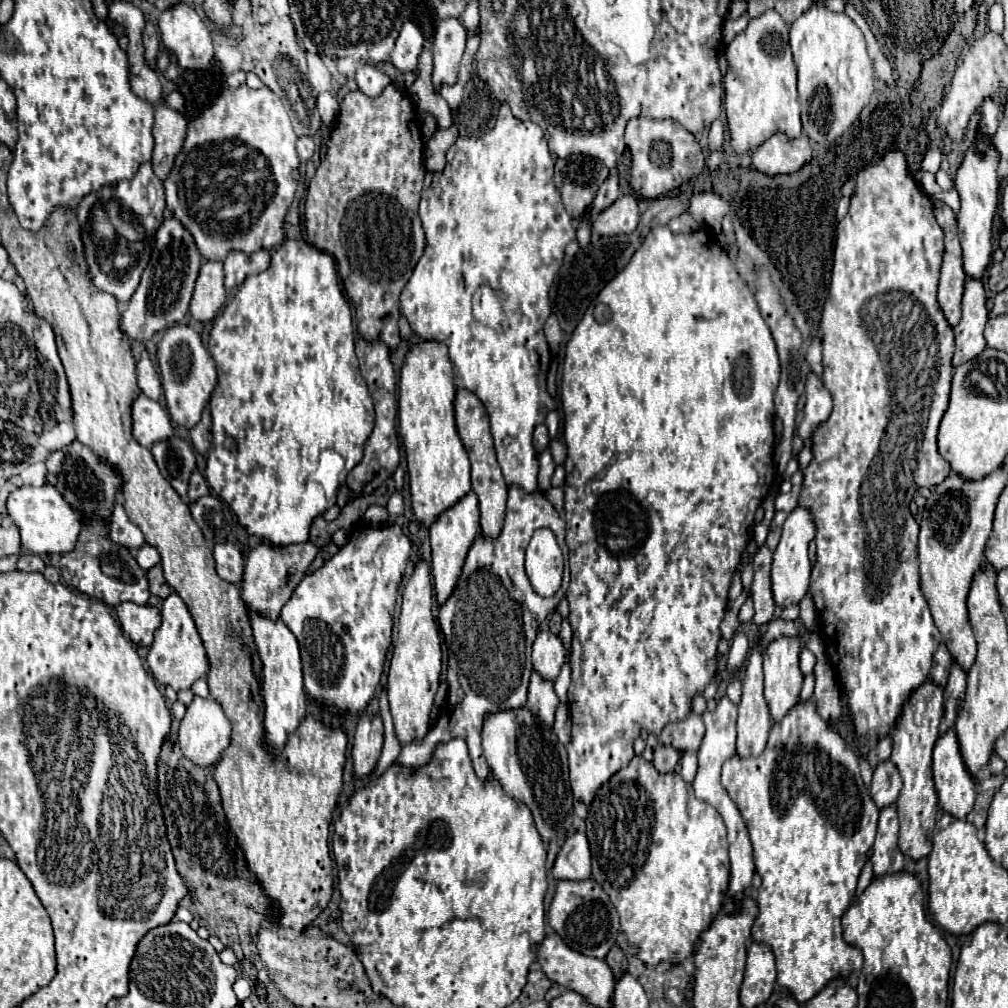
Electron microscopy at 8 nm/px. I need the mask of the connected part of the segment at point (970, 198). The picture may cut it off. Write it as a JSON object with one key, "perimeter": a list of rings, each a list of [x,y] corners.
{"perimeter":[[[994,147],[984,157],[978,157],[972,149],[968,149],[962,167],[956,173],[954,185],[960,193],[962,209],[958,213],[958,237],[962,243],[964,257],[964,273],[972,279],[982,279],[988,265],[992,263],[992,219],[998,207],[998,153]]]}

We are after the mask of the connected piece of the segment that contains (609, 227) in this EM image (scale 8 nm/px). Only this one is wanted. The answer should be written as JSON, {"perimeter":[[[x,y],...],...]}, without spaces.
{"perimeter":[[[624,195],[616,199],[602,215],[594,217],[594,231],[604,237],[614,237],[622,233],[632,233],[638,225],[638,199],[632,195]]]}

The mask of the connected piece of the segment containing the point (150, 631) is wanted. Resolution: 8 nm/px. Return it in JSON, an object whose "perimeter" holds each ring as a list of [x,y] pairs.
{"perimeter":[[[120,603],[116,607],[122,631],[132,639],[132,643],[150,645],[154,639],[154,631],[160,627],[160,613],[150,605],[136,603]]]}

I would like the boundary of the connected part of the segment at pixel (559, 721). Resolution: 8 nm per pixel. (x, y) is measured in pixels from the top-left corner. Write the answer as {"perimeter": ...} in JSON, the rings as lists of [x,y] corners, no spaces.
{"perimeter":[[[560,703],[556,709],[556,717],[554,717],[554,733],[558,735],[558,739],[568,745],[570,741],[570,713],[568,713],[568,705]]]}

